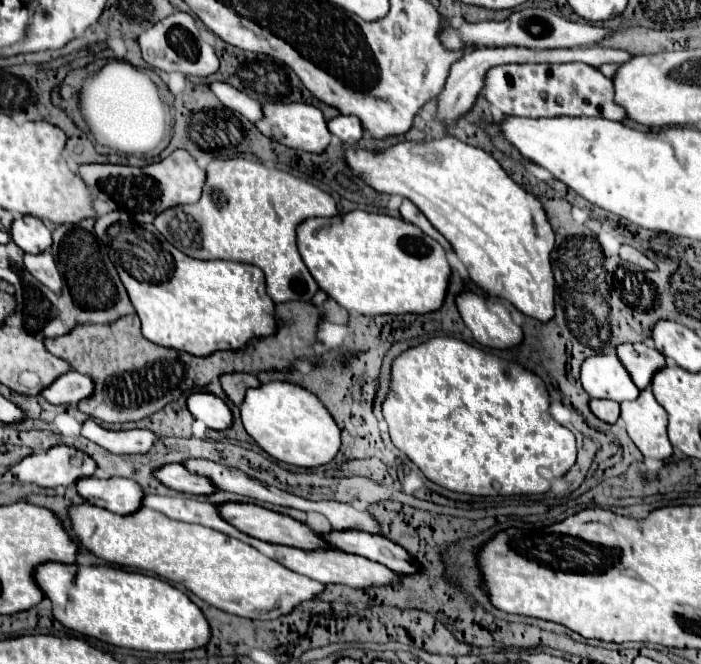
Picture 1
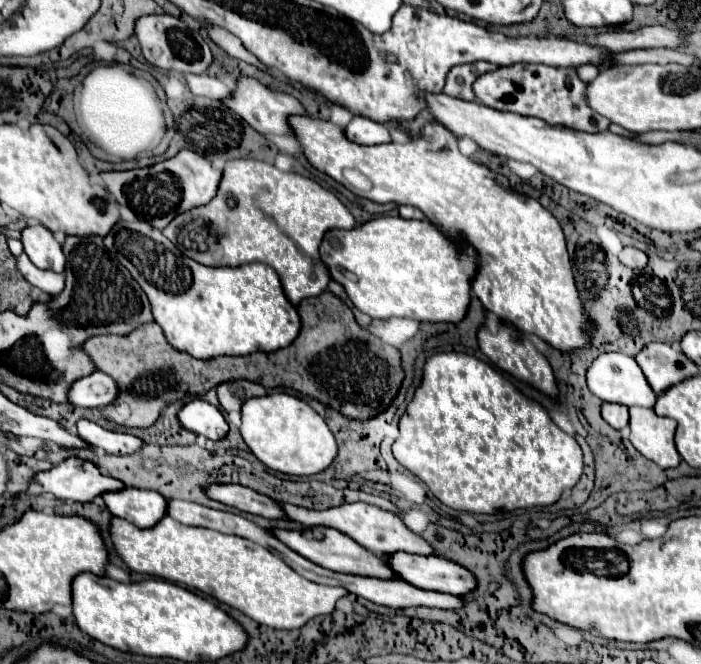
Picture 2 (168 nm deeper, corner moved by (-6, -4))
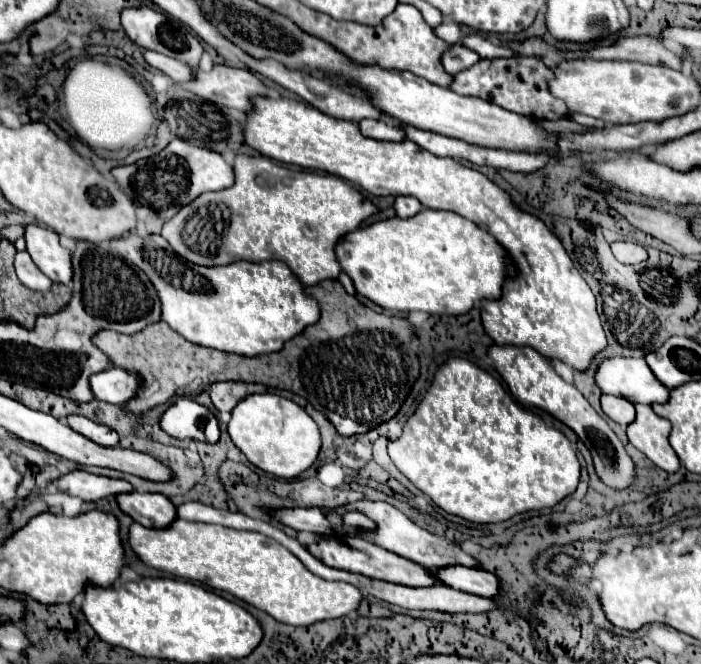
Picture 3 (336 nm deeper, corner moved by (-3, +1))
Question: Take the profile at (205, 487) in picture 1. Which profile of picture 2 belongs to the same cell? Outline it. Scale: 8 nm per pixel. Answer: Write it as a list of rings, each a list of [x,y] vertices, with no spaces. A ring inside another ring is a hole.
[[[210,484],[206,486],[206,496],[212,500],[218,500],[226,506],[234,506],[242,512],[250,512],[250,514],[260,514],[264,518],[284,518],[284,512],[280,510],[280,506],[264,496],[254,492],[252,488],[240,486],[240,484]]]

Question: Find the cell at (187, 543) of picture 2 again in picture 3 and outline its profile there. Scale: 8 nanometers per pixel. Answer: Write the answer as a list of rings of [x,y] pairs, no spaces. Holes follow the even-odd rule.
[[[177,519],[175,525],[165,529],[147,529],[133,523],[129,543],[145,565],[201,583],[209,589],[231,593],[277,621],[295,627],[351,615],[365,599],[363,593],[349,583],[325,581],[313,575],[287,547],[255,531],[235,531],[223,525],[193,523],[185,519]]]

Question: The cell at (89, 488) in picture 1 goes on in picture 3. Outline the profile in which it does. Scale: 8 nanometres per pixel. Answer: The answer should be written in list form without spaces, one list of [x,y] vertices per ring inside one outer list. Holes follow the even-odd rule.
[[[123,493],[117,497],[119,507],[133,521],[151,529],[165,529],[177,519],[177,507],[161,493]]]

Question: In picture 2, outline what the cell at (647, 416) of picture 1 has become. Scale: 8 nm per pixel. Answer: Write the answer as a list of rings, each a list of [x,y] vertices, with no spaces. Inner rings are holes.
[[[630,408],[630,442],[634,448],[656,462],[660,468],[674,468],[680,464],[680,454],[674,446],[676,420],[658,416],[654,408]]]

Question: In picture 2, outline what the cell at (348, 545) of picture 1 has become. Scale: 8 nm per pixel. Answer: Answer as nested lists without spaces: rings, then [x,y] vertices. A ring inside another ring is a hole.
[[[394,552],[388,554],[386,560],[396,576],[416,588],[464,596],[468,590],[472,590],[472,586],[476,586],[476,580],[472,574],[468,574],[468,570],[446,558]]]

